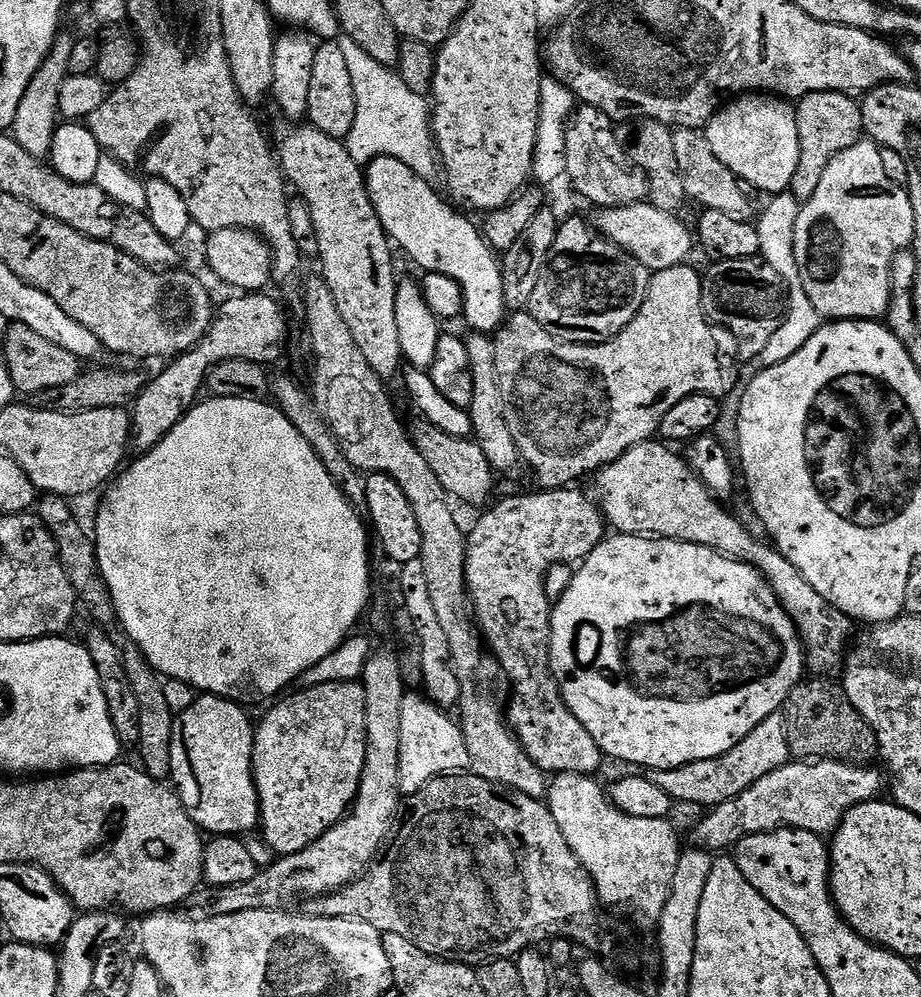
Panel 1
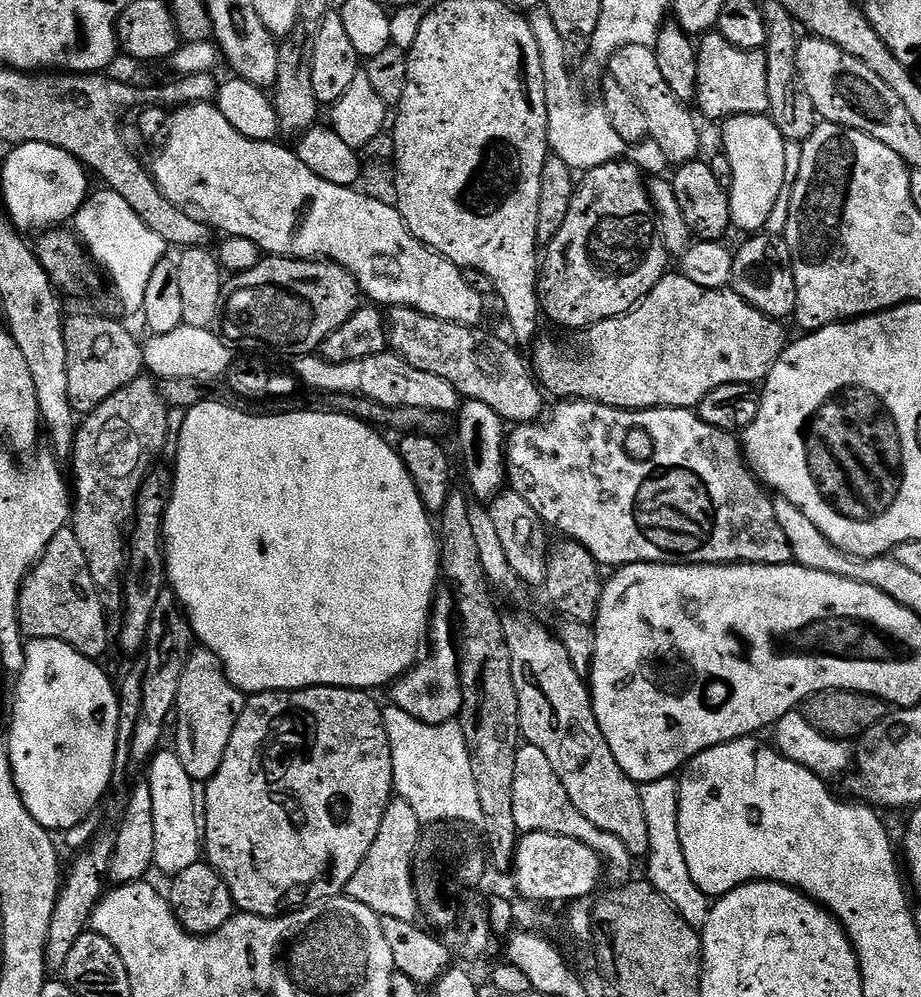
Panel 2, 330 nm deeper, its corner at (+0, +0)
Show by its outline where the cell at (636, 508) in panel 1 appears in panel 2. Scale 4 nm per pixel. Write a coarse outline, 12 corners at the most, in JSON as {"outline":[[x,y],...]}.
{"outline":[[387,313],[392,352],[531,424],[546,396],[529,361],[483,327]]}

